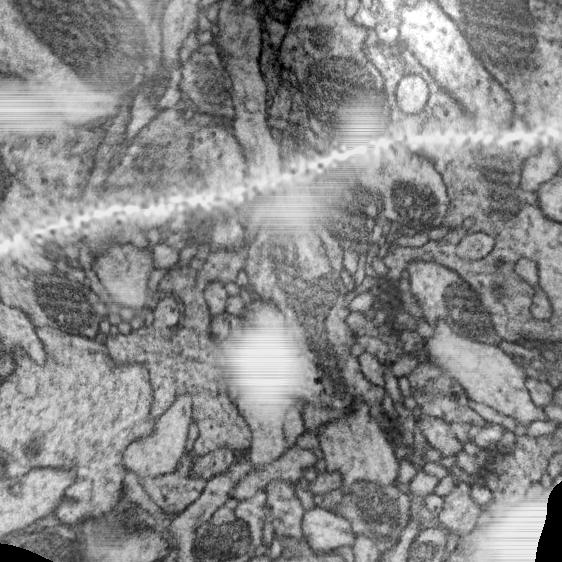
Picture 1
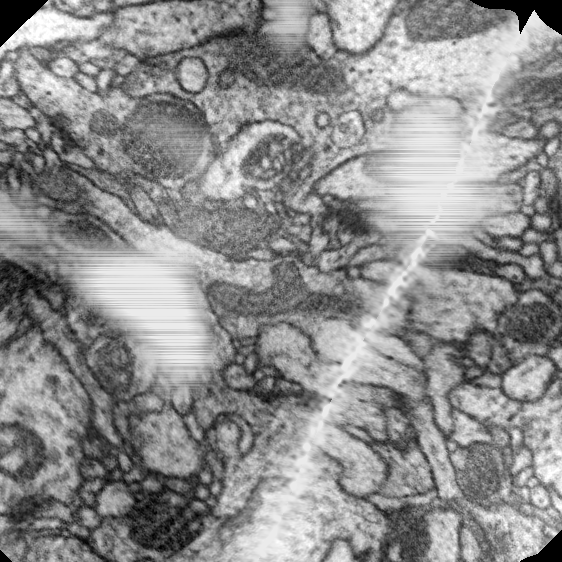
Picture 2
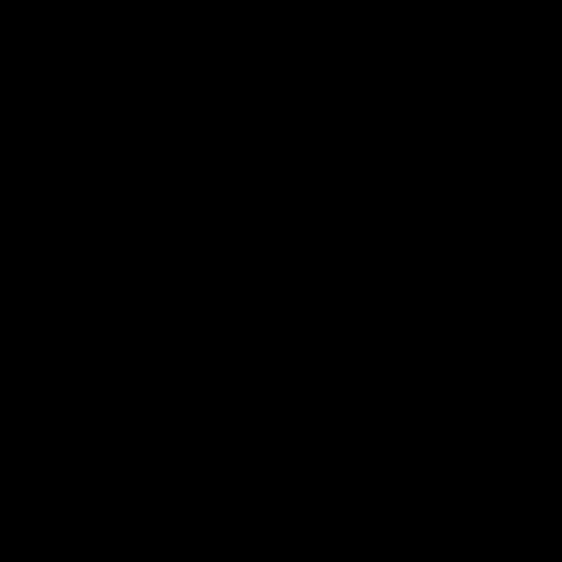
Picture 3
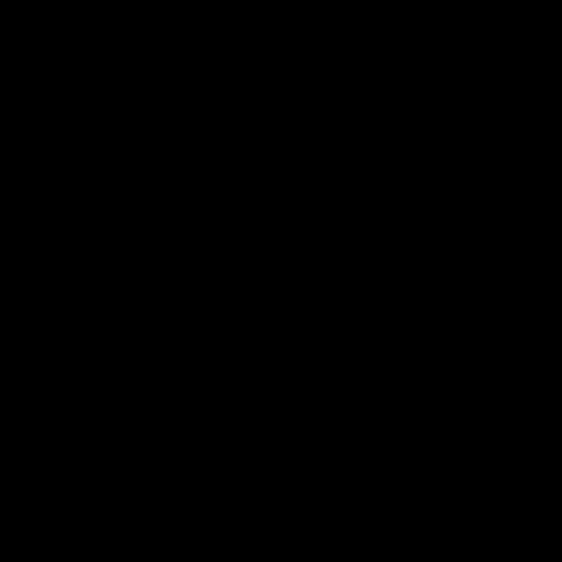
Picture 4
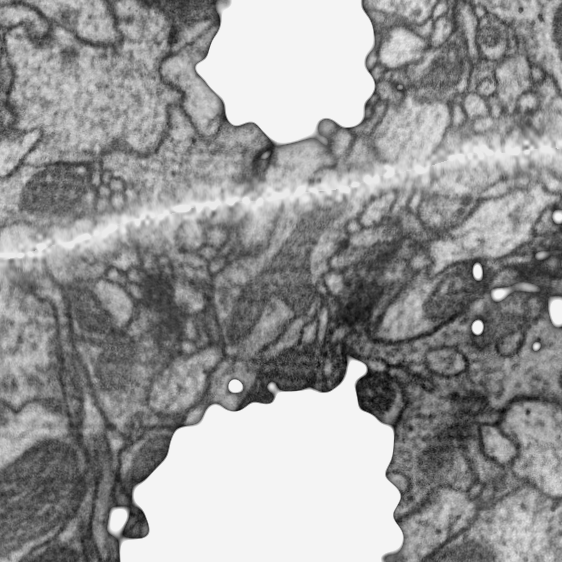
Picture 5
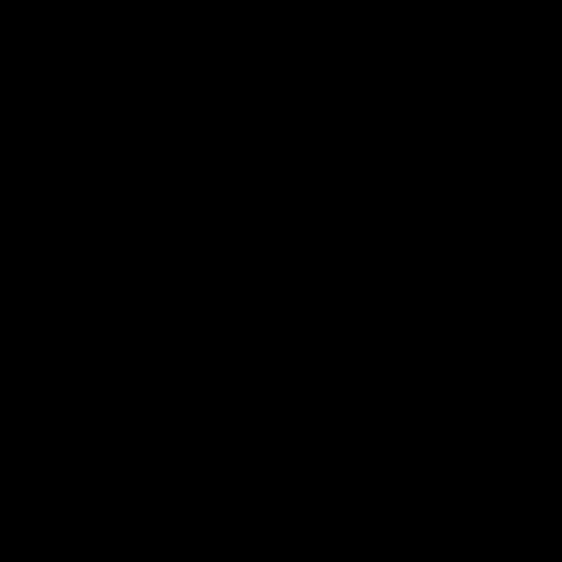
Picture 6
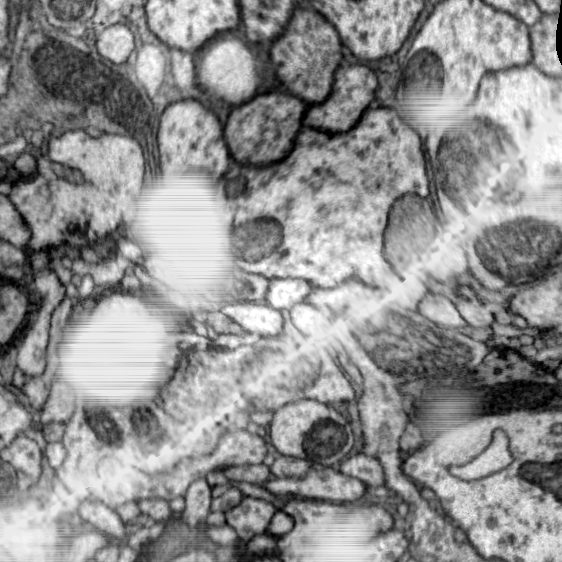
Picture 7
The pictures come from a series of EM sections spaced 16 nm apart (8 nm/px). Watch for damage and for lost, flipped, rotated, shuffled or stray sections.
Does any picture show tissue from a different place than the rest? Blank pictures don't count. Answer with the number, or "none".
7

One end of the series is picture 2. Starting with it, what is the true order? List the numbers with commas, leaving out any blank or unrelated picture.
2, 1, 5

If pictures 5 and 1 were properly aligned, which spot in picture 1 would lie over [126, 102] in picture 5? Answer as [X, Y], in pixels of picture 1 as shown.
[107, 414]

